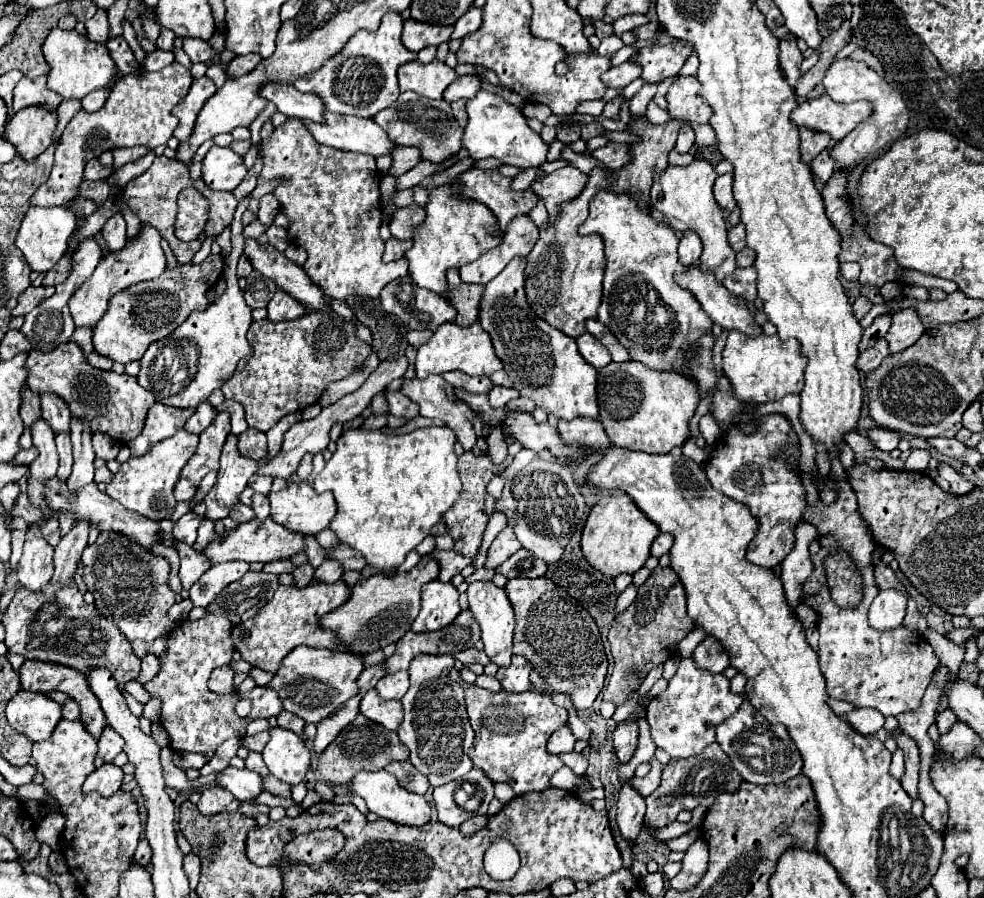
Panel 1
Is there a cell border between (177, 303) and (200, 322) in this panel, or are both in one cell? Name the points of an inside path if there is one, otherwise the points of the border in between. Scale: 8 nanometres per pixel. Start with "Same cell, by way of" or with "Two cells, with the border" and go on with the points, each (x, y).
Two cells, with the border (141, 361), (151, 343), (164, 339), (179, 327), (181, 323), (184, 323), (192, 312), (203, 312), (210, 304)

